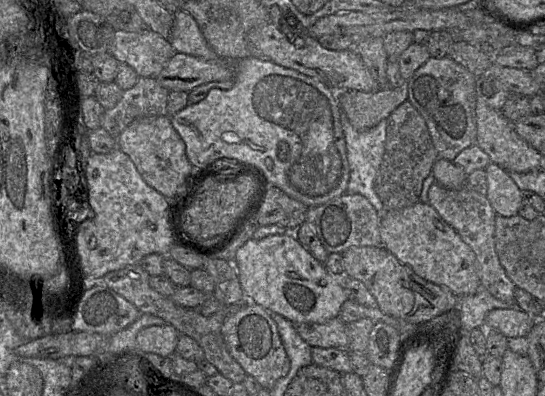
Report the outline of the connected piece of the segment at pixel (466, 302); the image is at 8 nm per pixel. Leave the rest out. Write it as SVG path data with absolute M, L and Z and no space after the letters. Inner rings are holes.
M481 288L476 294L457 296L457 312L460 326L464 332L474 328L484 328L485 317L493 309L506 309L517 307L514 303L506 303L494 297L489 291Z

